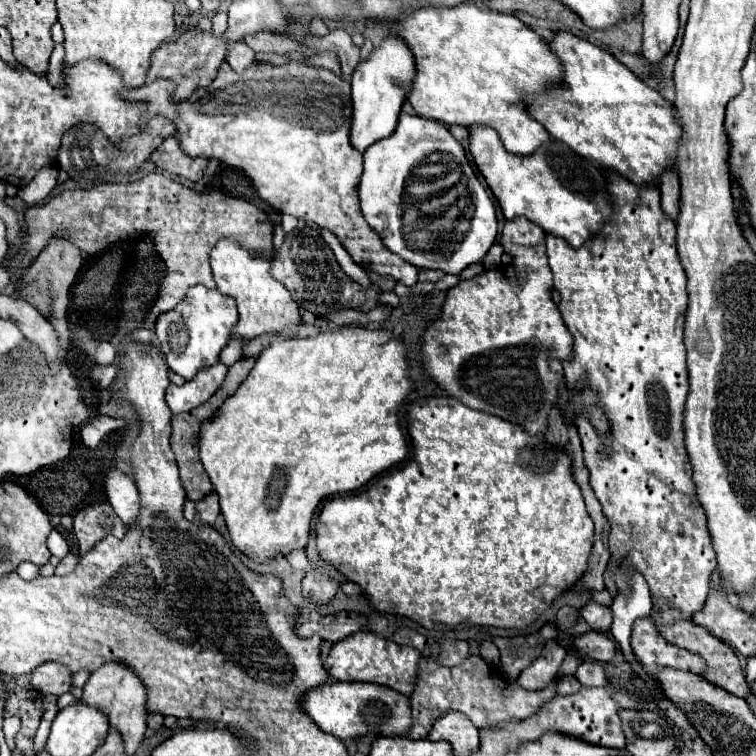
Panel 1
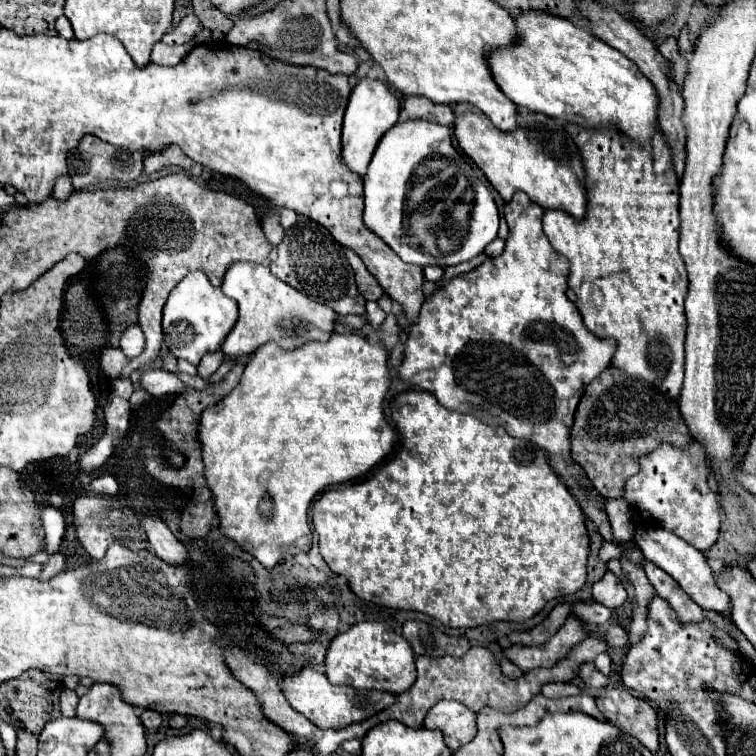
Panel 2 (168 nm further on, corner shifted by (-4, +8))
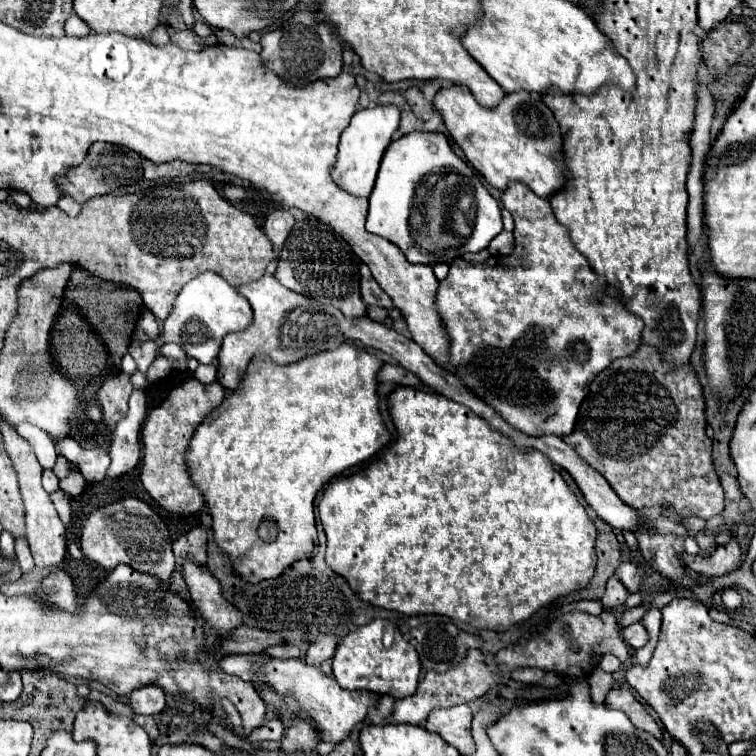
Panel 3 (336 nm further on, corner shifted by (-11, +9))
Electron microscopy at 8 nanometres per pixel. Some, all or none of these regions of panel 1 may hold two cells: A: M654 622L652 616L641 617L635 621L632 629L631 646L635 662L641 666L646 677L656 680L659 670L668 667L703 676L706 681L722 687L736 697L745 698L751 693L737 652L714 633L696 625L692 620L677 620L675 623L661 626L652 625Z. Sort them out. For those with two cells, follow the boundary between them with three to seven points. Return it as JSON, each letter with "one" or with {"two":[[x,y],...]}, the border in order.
{"A":{"two":[[658,626],[657,630],[665,640],[694,652],[703,660],[706,664],[703,675]]}}

